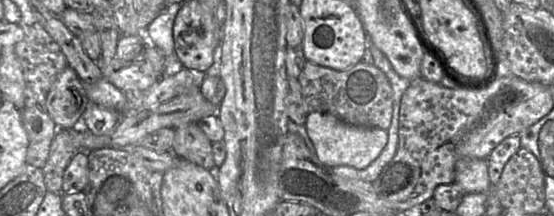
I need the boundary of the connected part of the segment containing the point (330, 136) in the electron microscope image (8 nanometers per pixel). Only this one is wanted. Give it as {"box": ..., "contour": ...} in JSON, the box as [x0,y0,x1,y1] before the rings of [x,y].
{"box":[305,112,388,170],"contour":[[[320,112],[309,113],[305,127],[320,163],[329,168],[345,165],[363,170],[378,158],[388,143],[386,130],[353,126],[335,116]]]}

